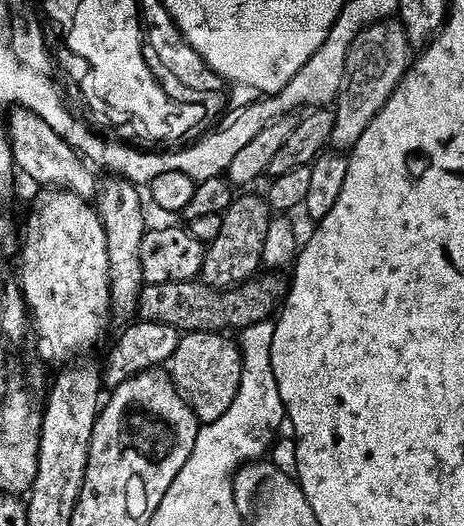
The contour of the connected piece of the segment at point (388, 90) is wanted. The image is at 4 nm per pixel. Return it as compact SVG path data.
M394 18L369 24L355 36L350 50L347 51L344 84L335 98L332 110L335 120L331 127L329 145L335 151L351 151L374 115L386 104L410 66L408 51L410 45L405 38L404 28Z

